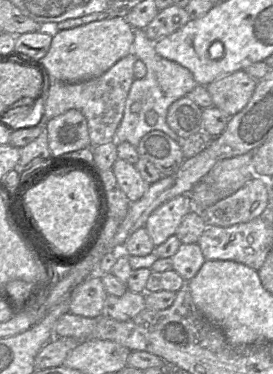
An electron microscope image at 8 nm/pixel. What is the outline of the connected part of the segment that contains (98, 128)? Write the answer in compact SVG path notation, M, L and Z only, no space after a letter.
M131 52L99 77L77 83L49 81L49 91L44 104L44 119L51 119L70 109L76 109L86 118L92 148L113 141L123 117L129 90L135 80L134 64L136 60L136 56Z

